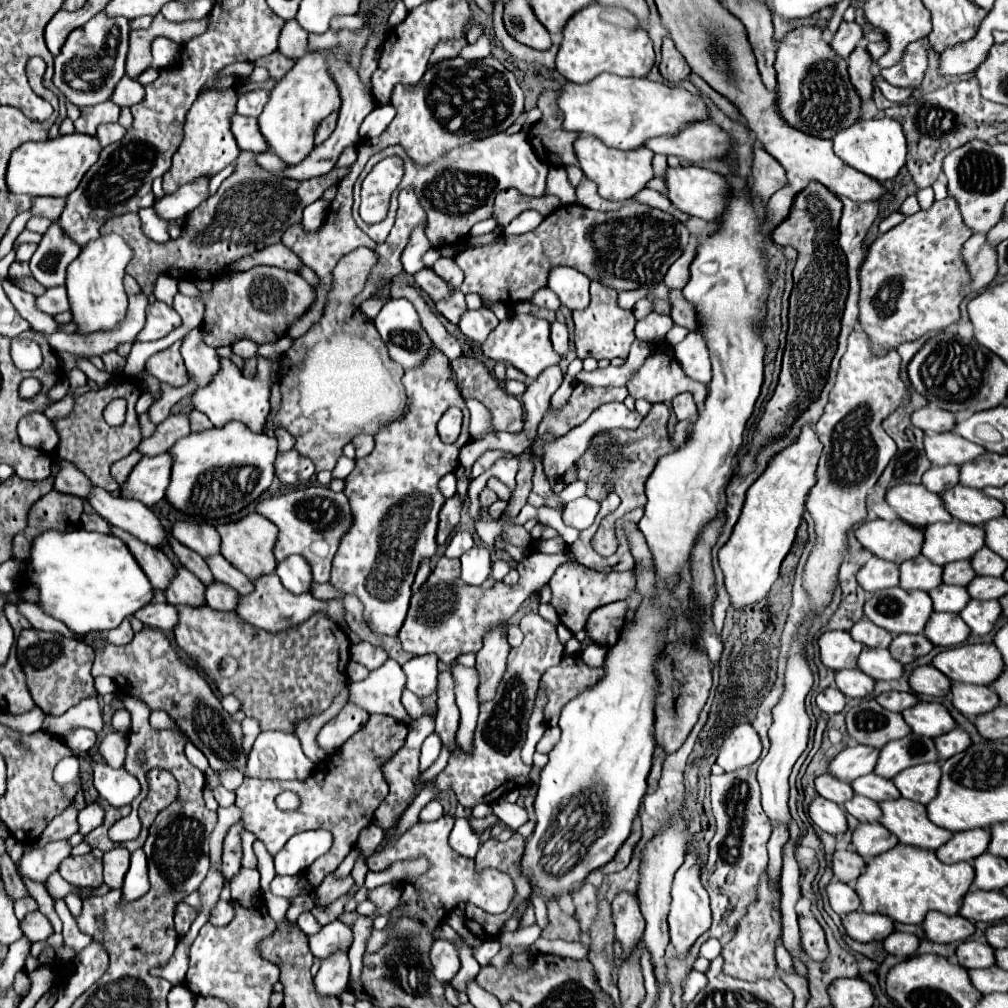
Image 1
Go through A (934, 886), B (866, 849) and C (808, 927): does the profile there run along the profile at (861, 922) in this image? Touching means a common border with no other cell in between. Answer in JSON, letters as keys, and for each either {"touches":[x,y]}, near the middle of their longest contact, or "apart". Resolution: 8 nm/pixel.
{"A":{"touches":[878,913]},"B":"apart","C":"apart"}

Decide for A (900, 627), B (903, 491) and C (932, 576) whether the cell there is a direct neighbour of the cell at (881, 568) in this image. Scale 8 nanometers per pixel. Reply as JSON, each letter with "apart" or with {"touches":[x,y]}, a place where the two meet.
{"A":{"touches":[883,589]},"B":"apart","C":{"touches":[899,574]}}

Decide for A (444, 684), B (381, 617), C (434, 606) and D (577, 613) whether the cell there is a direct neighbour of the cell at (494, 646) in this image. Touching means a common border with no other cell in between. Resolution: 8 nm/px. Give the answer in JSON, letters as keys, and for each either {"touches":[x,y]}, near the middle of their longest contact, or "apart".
{"A":"apart","B":"apart","C":{"touches":[484,635]},"D":"apart"}

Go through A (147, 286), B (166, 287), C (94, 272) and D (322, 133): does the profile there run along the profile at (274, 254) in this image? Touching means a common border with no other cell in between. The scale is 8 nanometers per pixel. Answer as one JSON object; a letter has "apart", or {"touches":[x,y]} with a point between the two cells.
{"A":{"touches":[256,252]},"B":"apart","C":"apart","D":"apart"}

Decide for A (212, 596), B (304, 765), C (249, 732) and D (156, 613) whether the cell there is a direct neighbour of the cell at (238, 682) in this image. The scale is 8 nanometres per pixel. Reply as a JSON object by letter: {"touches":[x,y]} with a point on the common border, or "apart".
{"A":{"touches":[218,609]},"B":{"touches":[278,729]},"C":{"touches":[256,720]},"D":{"touches":[178,618]}}

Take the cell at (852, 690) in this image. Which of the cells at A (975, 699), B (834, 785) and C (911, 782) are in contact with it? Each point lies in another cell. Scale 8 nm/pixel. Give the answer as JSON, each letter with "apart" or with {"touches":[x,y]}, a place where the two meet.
{"A":"apart","B":"apart","C":"apart"}

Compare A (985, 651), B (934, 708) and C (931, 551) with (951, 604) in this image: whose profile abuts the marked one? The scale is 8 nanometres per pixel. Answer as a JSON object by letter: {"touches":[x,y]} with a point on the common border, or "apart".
{"A":"apart","B":"apart","C":"apart"}

